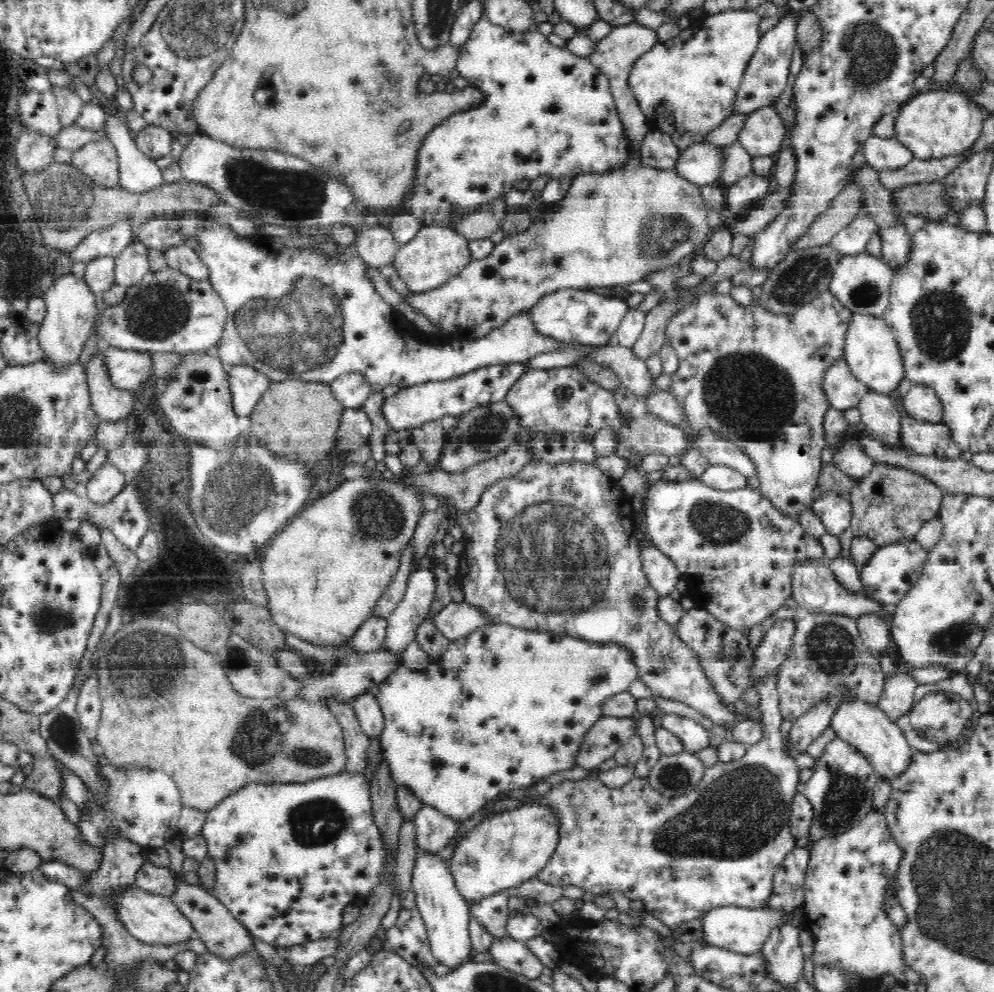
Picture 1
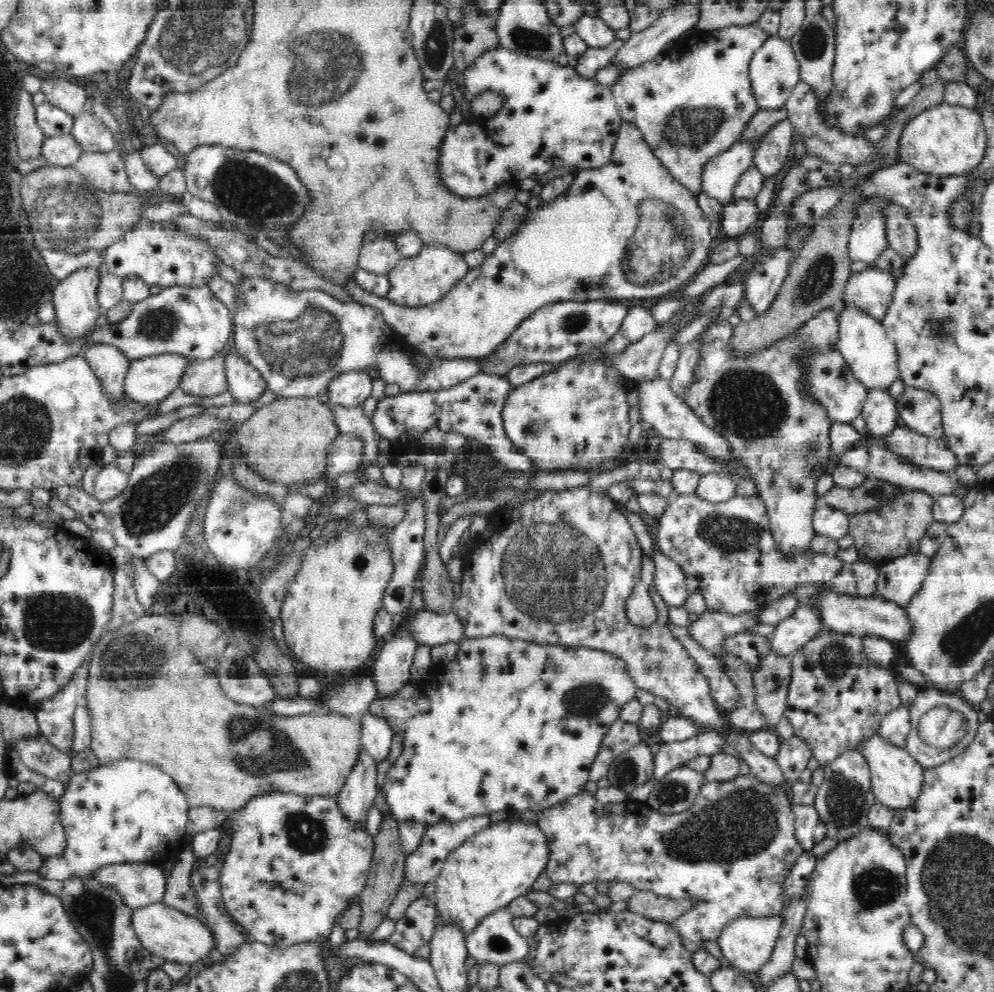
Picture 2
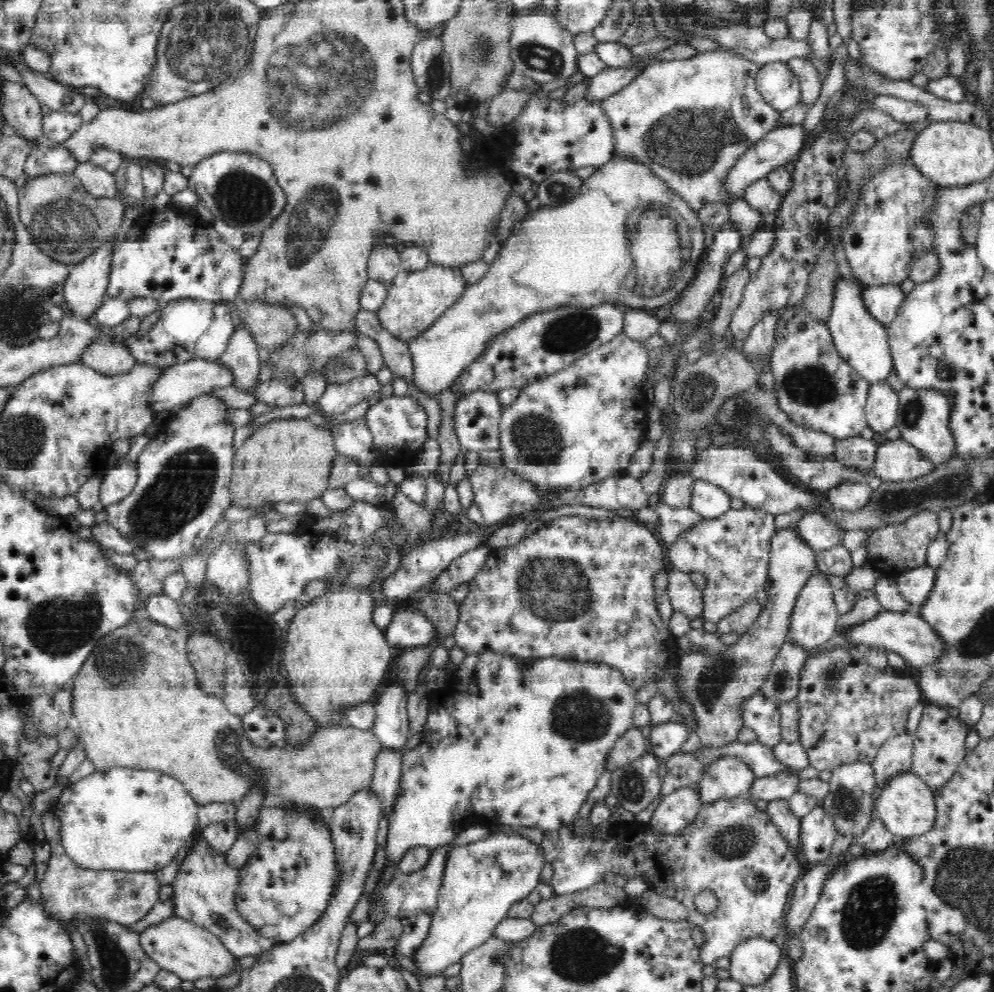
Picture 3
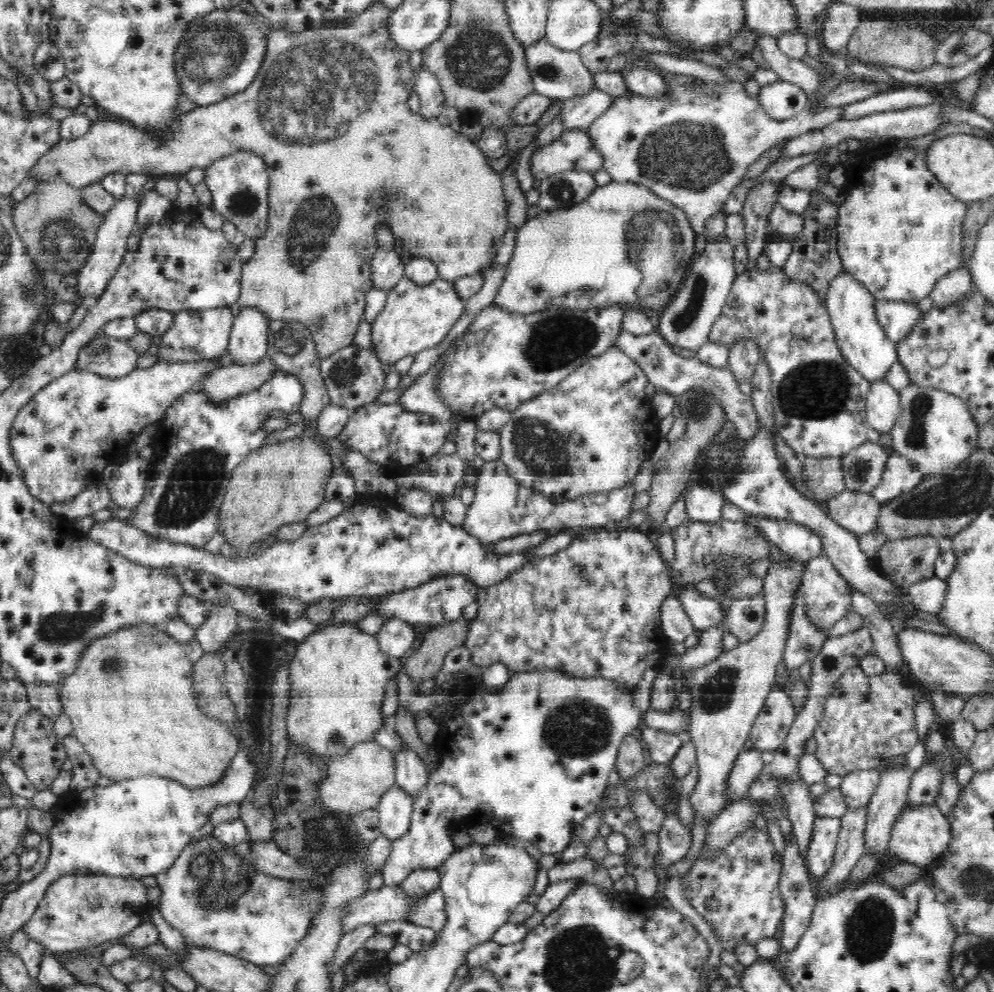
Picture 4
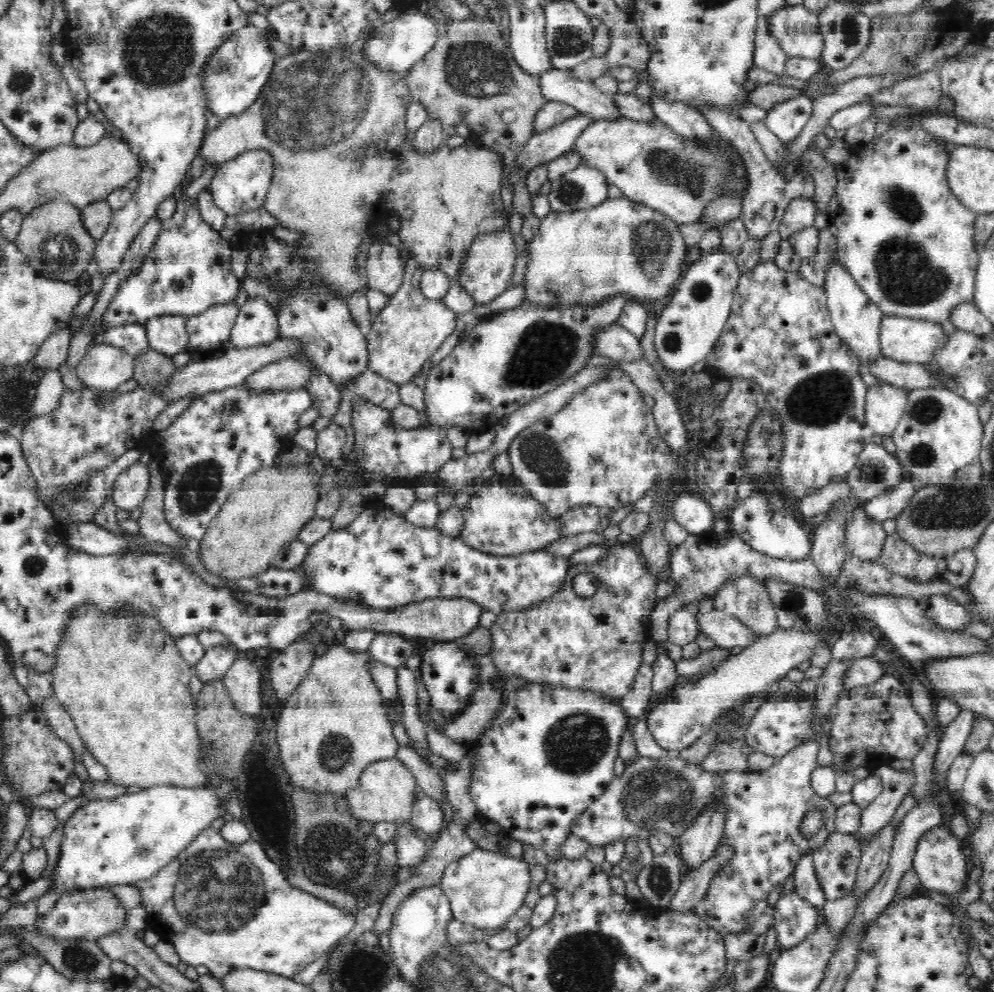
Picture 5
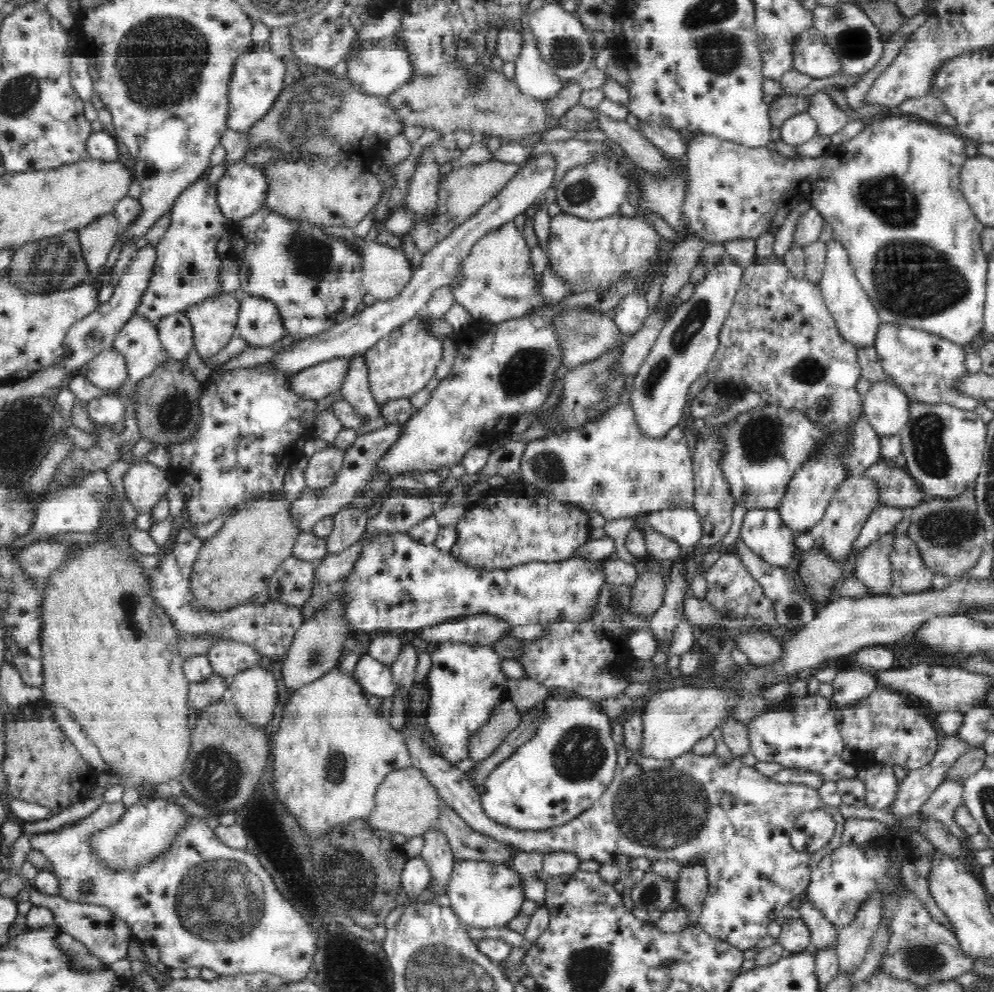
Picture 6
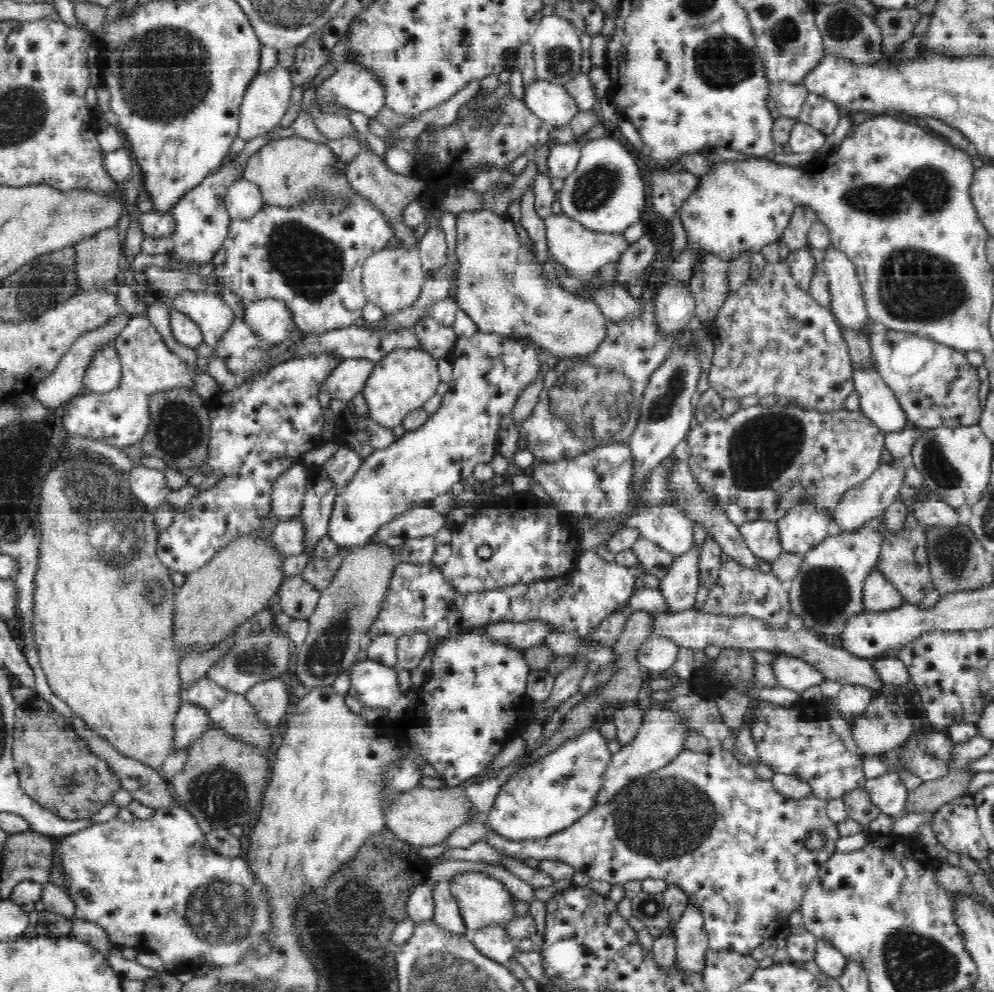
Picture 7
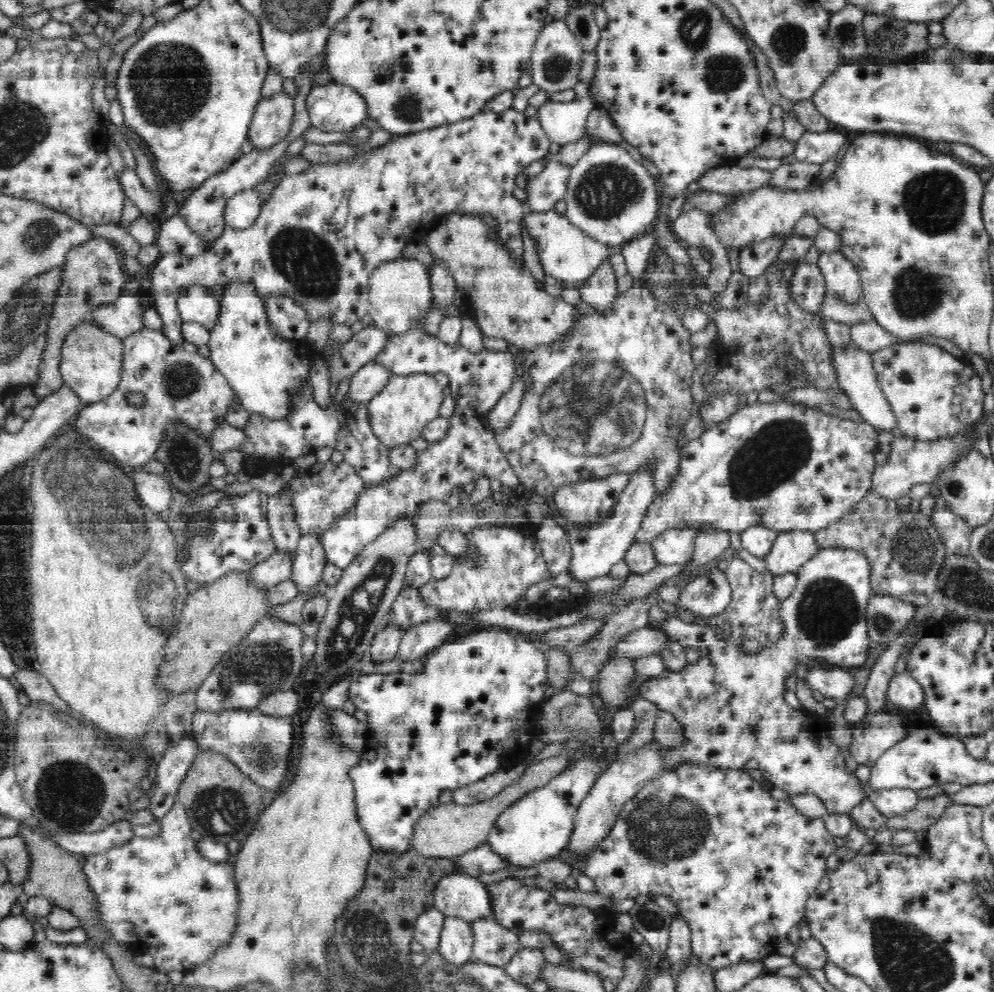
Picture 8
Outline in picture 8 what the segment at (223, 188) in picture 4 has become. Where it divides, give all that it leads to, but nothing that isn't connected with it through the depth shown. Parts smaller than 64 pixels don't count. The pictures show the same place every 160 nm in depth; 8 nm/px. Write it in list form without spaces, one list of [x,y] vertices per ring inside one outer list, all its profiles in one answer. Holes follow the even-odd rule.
[[[253,189],[238,192],[228,199],[224,209],[226,227],[244,230],[254,224],[259,217],[264,202],[258,198]]]

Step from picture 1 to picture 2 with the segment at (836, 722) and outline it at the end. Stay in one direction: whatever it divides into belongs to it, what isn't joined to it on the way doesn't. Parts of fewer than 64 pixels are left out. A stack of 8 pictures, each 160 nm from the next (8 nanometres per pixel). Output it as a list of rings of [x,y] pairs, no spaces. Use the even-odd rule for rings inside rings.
[[[879,732],[870,740],[864,741],[862,748],[858,750],[864,755],[870,768],[871,786],[877,803],[895,813],[899,813],[900,810],[912,809],[912,806],[919,801],[924,788],[925,770],[906,750],[906,747],[886,741],[884,737],[880,737]]]

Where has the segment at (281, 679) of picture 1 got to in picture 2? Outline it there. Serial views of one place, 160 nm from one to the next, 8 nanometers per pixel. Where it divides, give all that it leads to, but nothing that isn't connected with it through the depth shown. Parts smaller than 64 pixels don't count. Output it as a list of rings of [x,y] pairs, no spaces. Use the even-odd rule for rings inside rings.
[[[217,672],[221,688],[226,696],[241,705],[264,705],[276,699],[272,688],[272,679],[264,676],[248,676],[248,678],[226,678]]]

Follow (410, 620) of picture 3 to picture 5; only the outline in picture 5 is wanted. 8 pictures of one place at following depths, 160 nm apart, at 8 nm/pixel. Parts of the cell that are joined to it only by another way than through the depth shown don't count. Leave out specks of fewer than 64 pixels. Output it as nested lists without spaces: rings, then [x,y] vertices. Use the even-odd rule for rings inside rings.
[[[377,633],[368,649],[372,658],[395,668],[412,656],[411,639],[396,633]]]

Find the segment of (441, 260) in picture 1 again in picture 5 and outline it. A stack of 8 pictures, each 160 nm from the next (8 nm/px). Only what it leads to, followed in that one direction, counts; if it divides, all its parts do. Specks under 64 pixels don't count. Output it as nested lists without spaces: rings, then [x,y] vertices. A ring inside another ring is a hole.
[[[414,258],[405,263],[403,286],[389,296],[386,307],[375,315],[371,330],[366,334],[370,351],[368,367],[398,386],[414,380],[412,374],[422,368],[426,358],[434,355],[457,325],[457,315],[443,300],[429,300],[420,291],[423,272],[424,268]]]

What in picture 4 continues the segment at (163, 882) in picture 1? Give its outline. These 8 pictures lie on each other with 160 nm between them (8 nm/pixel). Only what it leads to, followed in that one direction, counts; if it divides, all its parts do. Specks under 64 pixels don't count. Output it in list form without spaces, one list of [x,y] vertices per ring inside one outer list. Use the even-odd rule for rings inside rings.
[[[62,875],[50,883],[32,918],[24,924],[26,935],[55,954],[88,949],[132,932],[152,910],[149,888],[140,879],[108,875]]]

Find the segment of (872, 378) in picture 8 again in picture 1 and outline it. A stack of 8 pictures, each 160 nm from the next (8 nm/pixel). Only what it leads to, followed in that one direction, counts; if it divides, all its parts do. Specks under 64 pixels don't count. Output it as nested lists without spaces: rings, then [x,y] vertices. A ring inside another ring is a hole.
[[[869,390],[857,404],[867,433],[883,442],[903,446],[901,416],[892,396]]]

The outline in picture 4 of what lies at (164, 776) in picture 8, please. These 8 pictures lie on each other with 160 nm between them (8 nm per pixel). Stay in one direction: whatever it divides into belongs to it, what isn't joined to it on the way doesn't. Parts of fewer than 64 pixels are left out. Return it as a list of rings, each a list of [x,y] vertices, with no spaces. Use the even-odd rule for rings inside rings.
[[[230,604],[212,605],[204,622],[195,632],[196,641],[200,642],[204,653],[216,653],[228,642],[237,631],[236,614],[238,611]]]

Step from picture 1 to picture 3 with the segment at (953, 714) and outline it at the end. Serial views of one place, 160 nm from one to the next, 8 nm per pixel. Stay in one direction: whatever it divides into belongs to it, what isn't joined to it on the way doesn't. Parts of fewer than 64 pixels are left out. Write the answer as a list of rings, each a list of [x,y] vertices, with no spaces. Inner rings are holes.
[[[928,703],[914,733],[912,773],[916,774],[934,792],[944,788],[956,774],[966,754],[966,736],[970,728],[948,712],[947,708]]]

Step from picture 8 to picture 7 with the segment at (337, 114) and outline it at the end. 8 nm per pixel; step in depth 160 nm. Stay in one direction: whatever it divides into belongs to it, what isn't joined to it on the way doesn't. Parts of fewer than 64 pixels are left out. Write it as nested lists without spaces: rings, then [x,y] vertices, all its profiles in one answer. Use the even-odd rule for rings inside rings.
[[[347,62],[337,65],[336,72],[316,88],[314,98],[319,98],[319,109],[322,104],[335,100],[349,110],[374,119],[384,106],[384,93],[385,86],[368,69]]]

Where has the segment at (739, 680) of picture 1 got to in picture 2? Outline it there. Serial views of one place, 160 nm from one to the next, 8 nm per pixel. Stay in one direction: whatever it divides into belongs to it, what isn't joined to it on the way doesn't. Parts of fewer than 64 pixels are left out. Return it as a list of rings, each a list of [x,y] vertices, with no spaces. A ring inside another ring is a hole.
[[[707,610],[698,615],[698,619],[690,622],[690,636],[701,644],[708,652],[711,652],[718,659],[724,658],[726,651],[722,642],[727,637],[746,632],[752,626],[756,626],[758,620],[751,612],[742,614],[728,614],[722,611]]]

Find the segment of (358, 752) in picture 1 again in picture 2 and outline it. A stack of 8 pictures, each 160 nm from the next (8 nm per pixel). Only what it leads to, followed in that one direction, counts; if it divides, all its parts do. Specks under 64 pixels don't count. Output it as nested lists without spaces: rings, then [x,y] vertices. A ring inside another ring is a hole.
[[[362,748],[359,750],[360,762],[352,770],[346,784],[337,796],[337,805],[341,814],[353,822],[356,830],[364,830],[366,816],[370,804],[374,804],[378,788],[377,763],[375,759]]]

